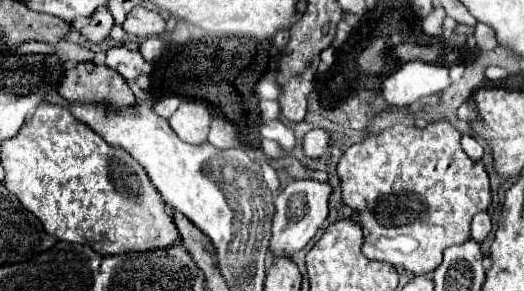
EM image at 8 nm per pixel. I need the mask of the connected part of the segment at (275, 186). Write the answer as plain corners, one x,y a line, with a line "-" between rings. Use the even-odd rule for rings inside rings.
261,164
263,166
263,180
265,180
265,184
269,186
269,190
271,192
279,192
279,176
277,176
277,170
273,168
273,166
269,166
269,164

